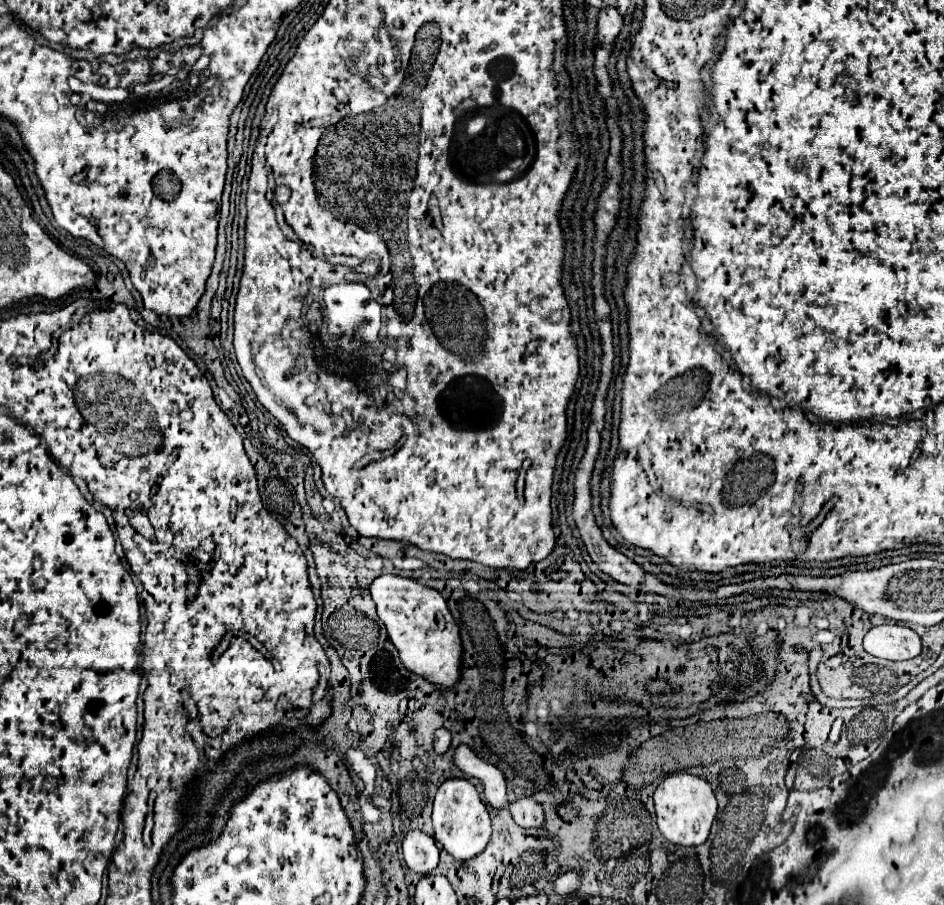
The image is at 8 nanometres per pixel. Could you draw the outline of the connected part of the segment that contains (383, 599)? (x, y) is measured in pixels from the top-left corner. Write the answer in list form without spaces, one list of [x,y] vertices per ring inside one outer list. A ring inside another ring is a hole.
[[[394,574],[378,576],[370,585],[370,594],[378,606],[378,616],[384,622],[392,644],[400,652],[402,664],[438,688],[456,686],[460,680],[462,640],[460,628],[442,594],[420,582]]]

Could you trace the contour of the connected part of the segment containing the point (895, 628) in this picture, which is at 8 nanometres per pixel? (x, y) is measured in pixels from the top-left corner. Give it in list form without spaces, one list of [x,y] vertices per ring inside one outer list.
[[[882,624],[864,636],[864,650],[884,660],[910,660],[920,654],[922,642],[908,626]]]

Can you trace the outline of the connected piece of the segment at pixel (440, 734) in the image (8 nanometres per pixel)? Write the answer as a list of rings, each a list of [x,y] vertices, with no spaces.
[[[446,728],[436,730],[436,740],[434,740],[434,750],[436,754],[444,754],[450,746],[450,732]]]

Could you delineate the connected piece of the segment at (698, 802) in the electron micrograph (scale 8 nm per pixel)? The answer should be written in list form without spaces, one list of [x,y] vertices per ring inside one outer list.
[[[686,772],[670,774],[658,784],[654,792],[654,806],[656,806],[656,822],[658,822],[660,832],[664,834],[666,840],[680,846],[704,844],[718,812],[712,786],[706,780],[686,774]]]

